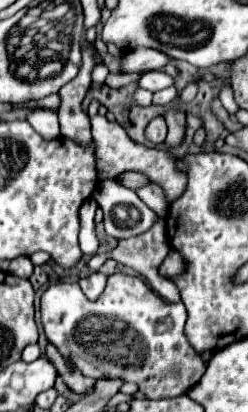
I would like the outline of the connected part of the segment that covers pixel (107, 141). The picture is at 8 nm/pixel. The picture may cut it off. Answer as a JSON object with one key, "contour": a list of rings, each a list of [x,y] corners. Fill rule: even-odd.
{"contour":[[[93,116],[91,118],[91,130],[93,130],[93,140],[95,140],[95,158],[97,158],[97,174],[101,180],[107,178],[117,178],[123,172],[141,172],[143,176],[149,178],[149,182],[157,184],[163,188],[167,202],[171,204],[175,198],[179,198],[185,188],[187,188],[187,174],[177,170],[177,158],[165,150],[165,148],[149,148],[145,144],[139,144],[129,138],[123,126],[117,122],[111,122],[107,116]]]}

